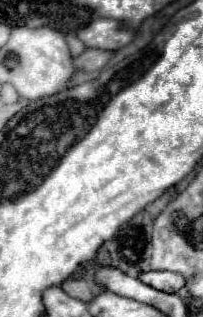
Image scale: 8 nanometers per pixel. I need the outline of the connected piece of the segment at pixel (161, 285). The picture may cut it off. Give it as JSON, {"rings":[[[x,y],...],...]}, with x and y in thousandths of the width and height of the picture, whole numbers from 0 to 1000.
{"rings":[[[704,858],[685,883],[793,921],[882,921],[911,902],[911,871],[862,858]]]}

